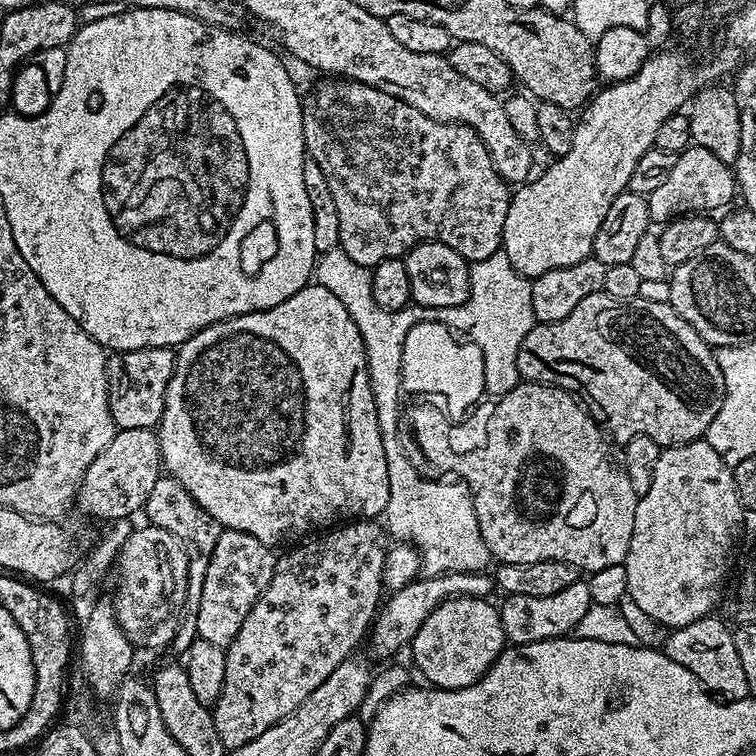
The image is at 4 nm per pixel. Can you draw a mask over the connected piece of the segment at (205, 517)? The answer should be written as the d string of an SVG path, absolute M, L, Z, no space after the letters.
M161 474L158 482L150 489L150 498L146 498L142 509L143 515L148 515L147 523L153 528L161 528L180 541L188 559L188 577L186 578L186 606L180 612L178 634L172 639L171 651L187 653L188 648L197 640L196 627L198 626L198 605L202 603L202 582L206 582L206 566L210 566L210 554L214 554L214 546L218 546L221 527L214 519L178 482L174 477Z

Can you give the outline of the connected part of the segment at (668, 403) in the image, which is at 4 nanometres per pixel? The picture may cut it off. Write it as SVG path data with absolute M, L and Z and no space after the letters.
M605 292L582 298L566 318L553 324L532 325L518 350L518 370L525 381L552 384L579 398L589 416L613 441L627 442L635 436L649 436L662 446L688 444L707 433L710 422L722 410L726 382L716 361L716 353L663 300L615 300Z

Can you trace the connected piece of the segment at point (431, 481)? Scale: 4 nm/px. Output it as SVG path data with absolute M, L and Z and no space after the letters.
M339 246L323 253L314 269L315 283L326 286L354 318L358 334L366 346L370 390L374 394L374 406L378 414L378 426L382 430L382 446L386 446L386 474L390 478L390 498L382 513L382 524L393 541L413 544L420 548L418 559L424 576L446 576L450 572L482 572L490 564L488 547L482 542L482 530L478 530L478 518L474 510L472 494L467 484L443 484L437 478L425 478L412 465L400 441L400 383L404 380L404 348L408 335L416 322L432 318L432 308L409 306L401 312L387 312L374 302L372 273Z

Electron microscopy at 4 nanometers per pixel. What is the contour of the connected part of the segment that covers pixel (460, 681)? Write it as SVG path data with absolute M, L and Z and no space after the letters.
M451 596L446 602L442 602L422 622L418 634L414 634L410 645L412 660L416 663L415 671L425 676L427 683L434 688L465 688L478 681L487 674L490 666L499 658L500 653L506 647L506 637L502 630L502 618L500 609L491 599L483 596Z

